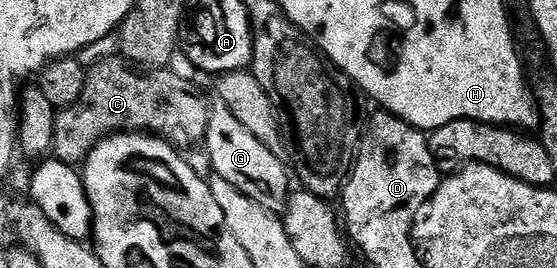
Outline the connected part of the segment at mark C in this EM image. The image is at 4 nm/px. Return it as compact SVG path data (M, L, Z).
M117 55L99 61L85 74L81 98L56 114L52 156L66 165L80 166L80 161L82 164L106 138L118 133L146 132L177 143L181 137L181 120L185 117L185 109L199 104L201 93L193 89L171 96L173 89L169 71L161 69L147 75L145 73L148 72L134 68Z

